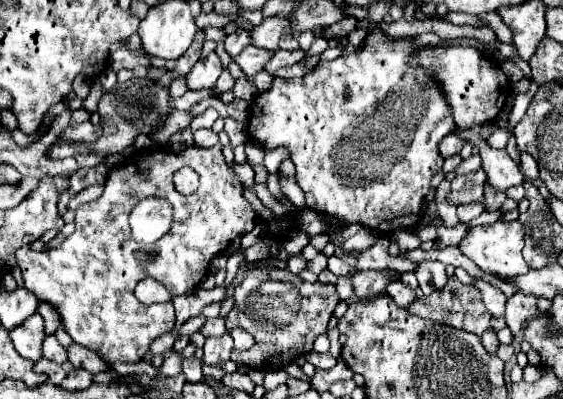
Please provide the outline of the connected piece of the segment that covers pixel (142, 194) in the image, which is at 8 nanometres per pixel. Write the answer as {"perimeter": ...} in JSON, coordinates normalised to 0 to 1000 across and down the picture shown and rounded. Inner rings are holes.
{"perimeter":[[[387,358],[380,368],[348,368],[345,363],[320,383],[295,378],[291,368],[274,383],[259,383],[259,388],[252,378],[238,383],[234,398],[217,409],[217,419],[206,419],[202,429],[192,434],[188,474],[171,504],[149,509],[135,524],[131,559],[135,559],[135,579],[96,624],[57,629],[50,619],[36,619],[28,629],[32,669],[39,674],[39,689],[43,689],[43,719],[50,729],[57,729],[71,754],[85,754],[103,779],[103,789],[110,784],[107,805],[110,805],[117,835],[131,850],[131,860],[142,860],[142,865],[171,880],[188,910],[199,910],[199,905],[242,910],[266,875],[270,855],[291,835],[302,835],[306,815],[309,815],[306,754],[252,764],[238,744],[238,719],[245,714],[245,704],[270,694],[270,699],[284,704],[306,744],[341,729],[366,694],[366,684],[369,684],[366,674],[373,669],[377,649],[391,629],[398,629],[419,589],[437,584],[451,569],[455,539],[451,539],[444,509],[433,499],[430,459],[426,459],[423,439],[412,429],[412,419],[398,404],[394,363]],[[327,414],[341,419],[355,439],[355,469],[345,489],[320,489],[309,469],[306,439]],[[259,494],[295,499],[309,524],[309,554],[306,554],[302,579],[281,609],[249,619],[249,609],[242,609],[231,589],[227,544],[231,544],[231,529],[238,524],[238,514]]]}

